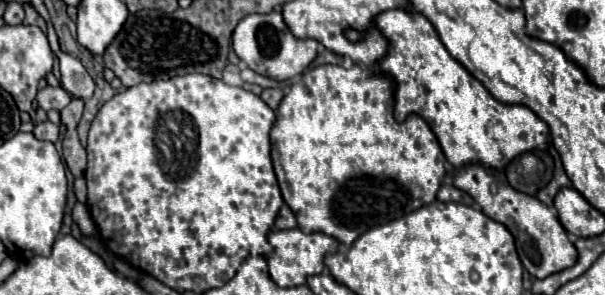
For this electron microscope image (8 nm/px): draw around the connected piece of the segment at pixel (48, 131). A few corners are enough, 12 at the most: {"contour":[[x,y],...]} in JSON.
{"contour":[[50,120],[34,126],[38,140],[56,142],[58,128]]}

